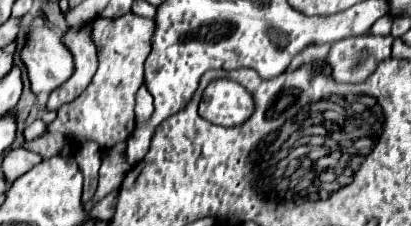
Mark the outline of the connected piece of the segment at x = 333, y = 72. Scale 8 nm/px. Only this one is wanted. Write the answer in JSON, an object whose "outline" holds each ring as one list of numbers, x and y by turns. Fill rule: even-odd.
{"outline":[[358,35,336,41,324,61,328,67,328,77,334,83,362,83,376,67,392,57,394,37,378,35]]}

